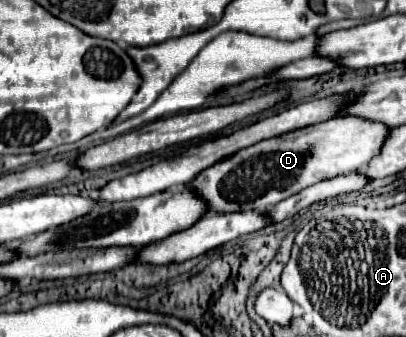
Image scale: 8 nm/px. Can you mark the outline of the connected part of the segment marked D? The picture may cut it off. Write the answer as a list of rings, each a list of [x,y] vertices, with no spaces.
[[[358,118],[326,120],[248,146],[238,154],[232,154],[230,158],[224,158],[222,162],[202,170],[202,174],[198,174],[190,186],[194,186],[192,190],[212,212],[266,210],[320,180],[364,168],[366,162],[378,154],[386,134],[386,126]]]

